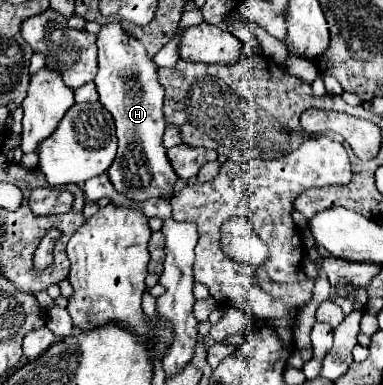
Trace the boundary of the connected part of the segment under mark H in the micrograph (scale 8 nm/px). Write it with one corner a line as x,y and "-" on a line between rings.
118,21
102,27
98,35
98,75
94,83
100,93
100,103
116,121
118,153
108,169
112,185
134,201
170,199
178,177
162,145
162,133
166,129
162,115
164,89
156,81
156,65
146,55
144,45
126,35

